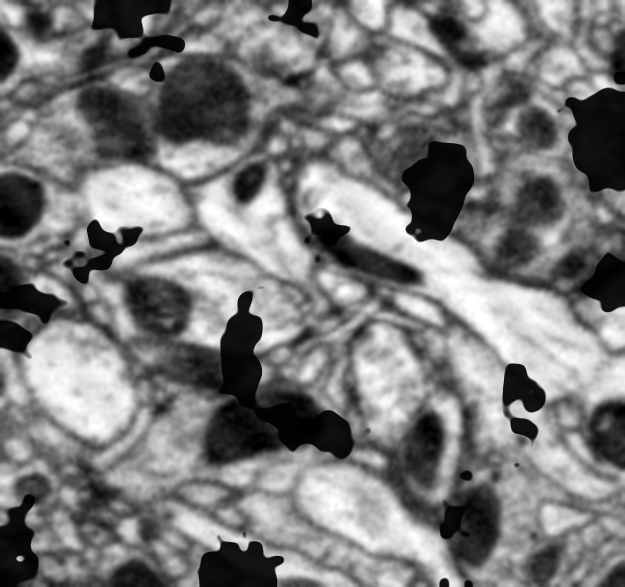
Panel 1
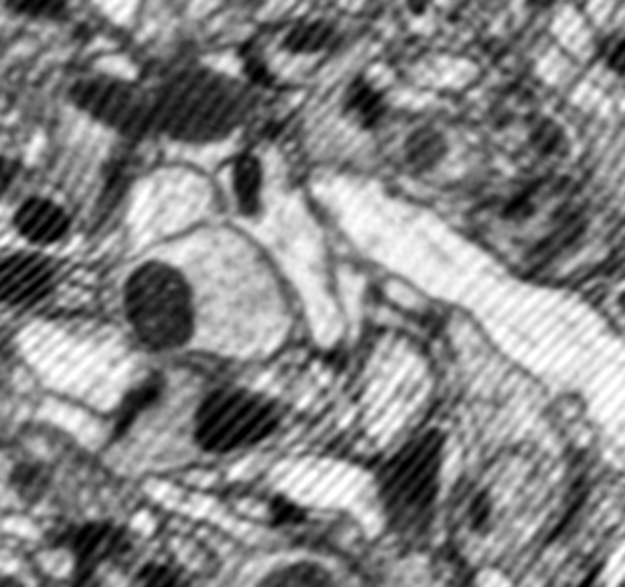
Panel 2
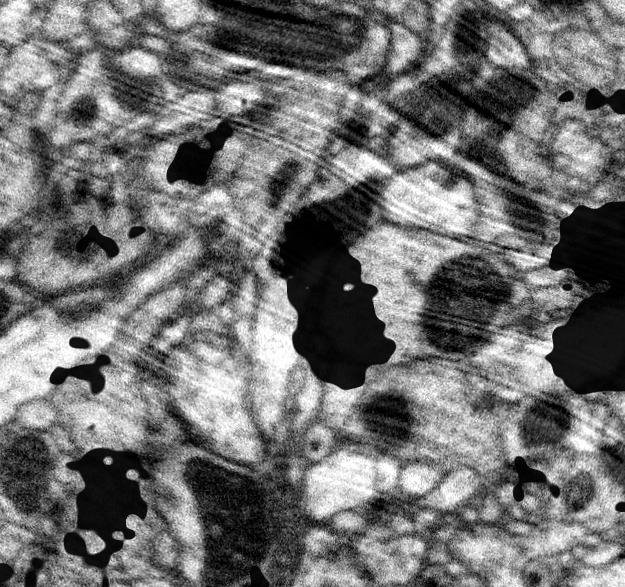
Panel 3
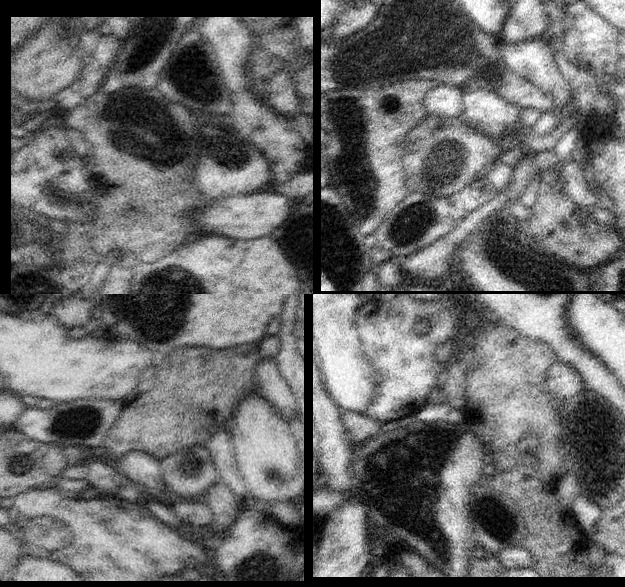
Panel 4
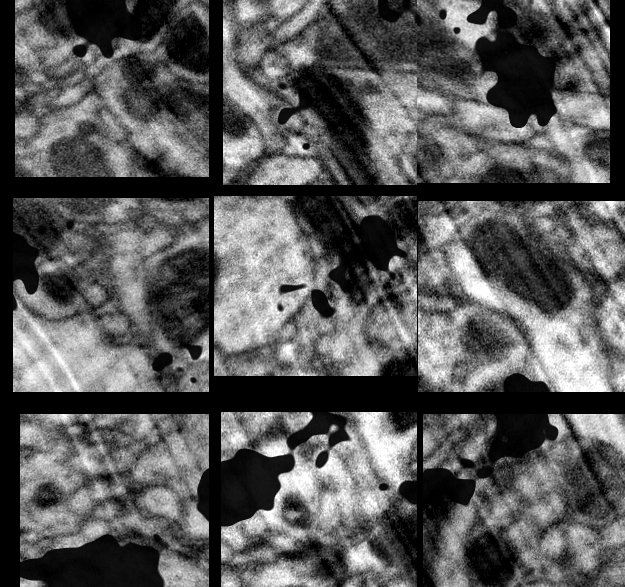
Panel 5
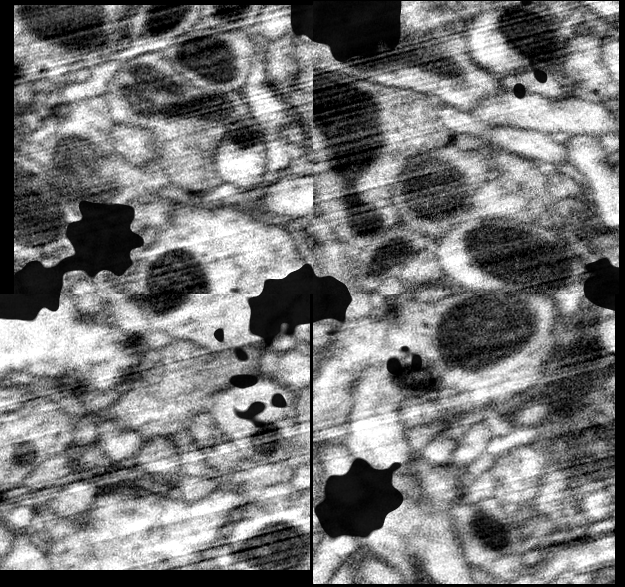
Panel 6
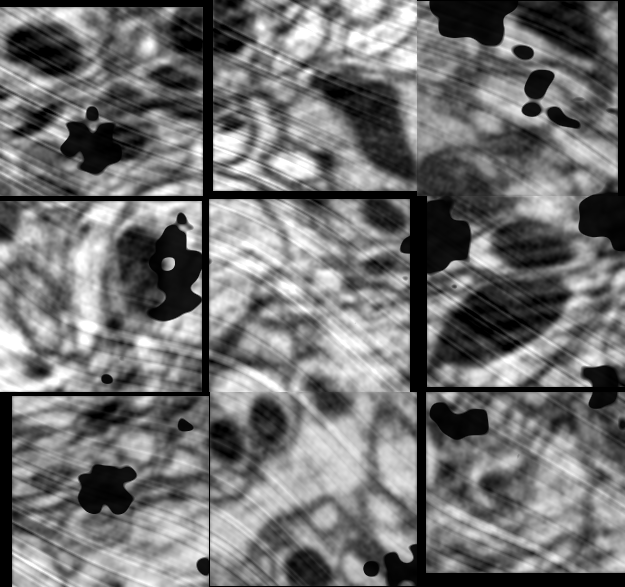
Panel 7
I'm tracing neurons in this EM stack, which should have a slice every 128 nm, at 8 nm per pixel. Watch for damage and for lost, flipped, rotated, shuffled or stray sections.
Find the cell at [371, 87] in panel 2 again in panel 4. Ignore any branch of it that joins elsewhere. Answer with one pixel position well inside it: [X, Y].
[444, 102]

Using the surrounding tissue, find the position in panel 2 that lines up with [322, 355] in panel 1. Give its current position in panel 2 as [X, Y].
[319, 371]

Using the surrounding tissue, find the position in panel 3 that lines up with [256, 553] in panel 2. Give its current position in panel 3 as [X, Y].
[367, 563]

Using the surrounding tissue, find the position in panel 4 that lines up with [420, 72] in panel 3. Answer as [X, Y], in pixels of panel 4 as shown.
[244, 108]

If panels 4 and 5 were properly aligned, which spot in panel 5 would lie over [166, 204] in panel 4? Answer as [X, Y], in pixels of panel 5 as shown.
[176, 167]

